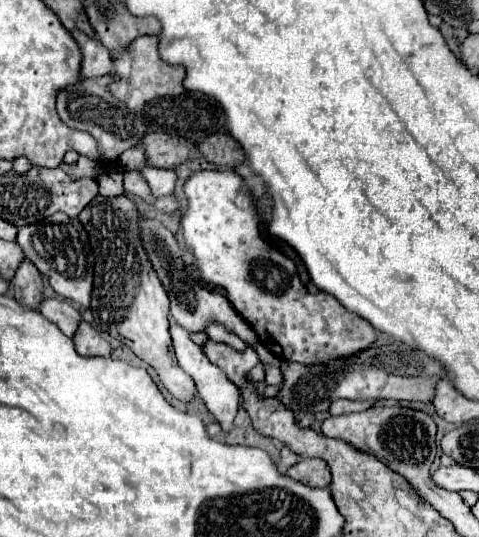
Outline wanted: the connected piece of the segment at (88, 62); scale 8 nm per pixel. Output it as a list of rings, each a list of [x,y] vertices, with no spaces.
[[[73,31],[73,37],[81,49],[81,69],[79,69],[79,77],[97,77],[97,75],[107,75],[111,71],[111,57],[109,51],[103,47],[103,43],[99,39],[87,37],[81,31]]]

